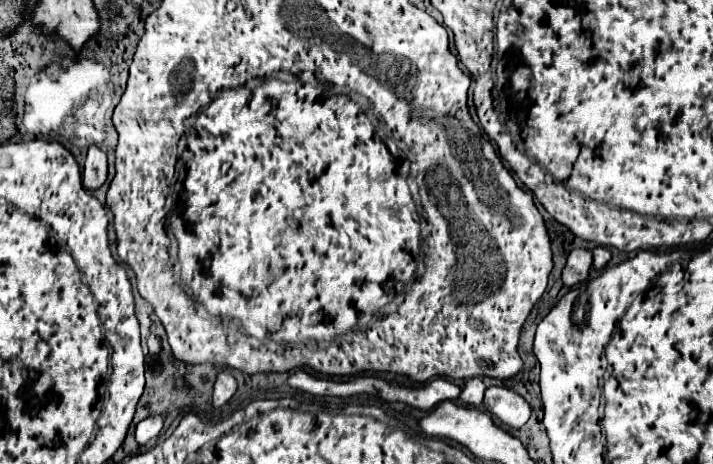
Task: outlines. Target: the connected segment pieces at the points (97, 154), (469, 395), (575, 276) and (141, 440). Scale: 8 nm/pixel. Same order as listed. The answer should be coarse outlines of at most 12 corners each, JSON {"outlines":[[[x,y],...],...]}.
{"outlines":[[[88,147],[82,183],[98,189],[108,175],[106,153]],[[468,379],[462,387],[460,401],[478,407],[486,385],[482,379]],[[574,249],[562,271],[566,287],[578,287],[590,275],[592,253]],[[162,415],[136,425],[136,443],[144,447],[162,429]]]}

